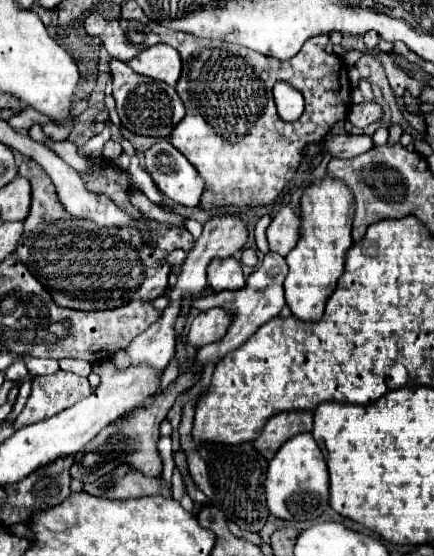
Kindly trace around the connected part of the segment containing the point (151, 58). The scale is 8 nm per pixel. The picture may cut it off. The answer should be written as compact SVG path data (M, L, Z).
M165 42L153 44L151 48L143 50L139 56L127 62L137 74L163 80L169 86L175 86L181 74L181 56L175 48Z

